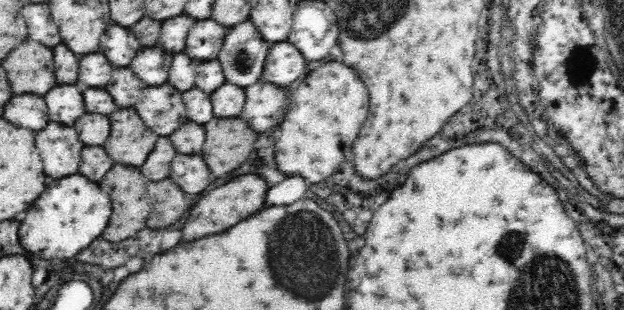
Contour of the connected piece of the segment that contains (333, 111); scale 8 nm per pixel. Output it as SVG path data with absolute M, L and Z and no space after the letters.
M327 63L309 73L289 97L289 109L275 143L275 163L281 173L299 175L311 183L327 179L343 161L359 127L365 123L369 97L363 81L341 63Z

